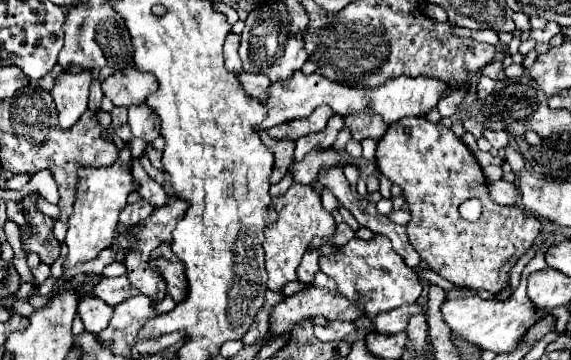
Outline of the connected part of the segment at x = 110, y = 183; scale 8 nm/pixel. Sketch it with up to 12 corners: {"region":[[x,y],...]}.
{"region":[[131,164],[79,168],[65,268],[111,248]]}

